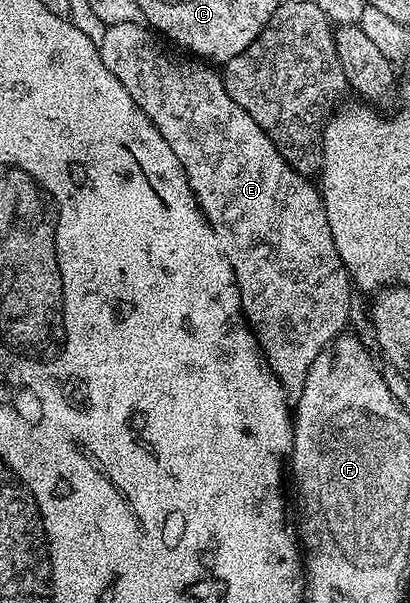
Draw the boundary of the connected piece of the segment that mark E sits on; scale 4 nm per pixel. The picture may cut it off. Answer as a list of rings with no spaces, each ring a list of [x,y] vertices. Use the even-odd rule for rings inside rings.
[[[140,21],[105,26],[103,32],[105,35],[99,38],[103,64],[107,64],[107,68],[115,76],[115,80],[119,80],[119,84],[123,84],[123,88],[127,88],[131,100],[135,100],[135,104],[149,117],[151,124],[155,124],[155,128],[159,128],[159,136],[163,136],[163,140],[167,140],[167,144],[171,144],[171,152],[175,152],[175,156],[179,158],[179,164],[185,169],[189,186],[197,197],[197,203],[201,205],[201,211],[205,213],[210,228],[215,232],[215,240],[219,244],[223,256],[231,264],[237,287],[241,293],[241,312],[245,315],[249,329],[256,336],[257,343],[261,346],[261,352],[269,362],[269,367],[273,369],[273,374],[281,381],[286,391],[300,391],[301,386],[307,380],[307,372],[315,364],[315,360],[322,357],[341,337],[343,331],[348,327],[345,325],[349,322],[351,279],[349,273],[341,265],[339,252],[335,248],[335,240],[331,240],[331,224],[327,224],[327,208],[321,199],[320,189],[314,183],[312,186],[309,183],[312,181],[306,175],[291,168],[291,164],[287,164],[287,160],[281,155],[279,148],[275,148],[271,136],[267,136],[267,132],[263,132],[263,128],[259,128],[259,124],[255,124],[255,120],[251,120],[251,116],[247,116],[247,112],[243,108],[239,108],[239,104],[235,104],[235,100],[231,100],[225,87],[224,77],[218,71],[216,74],[213,71],[216,69],[212,65],[170,48],[148,25],[142,24]]]

